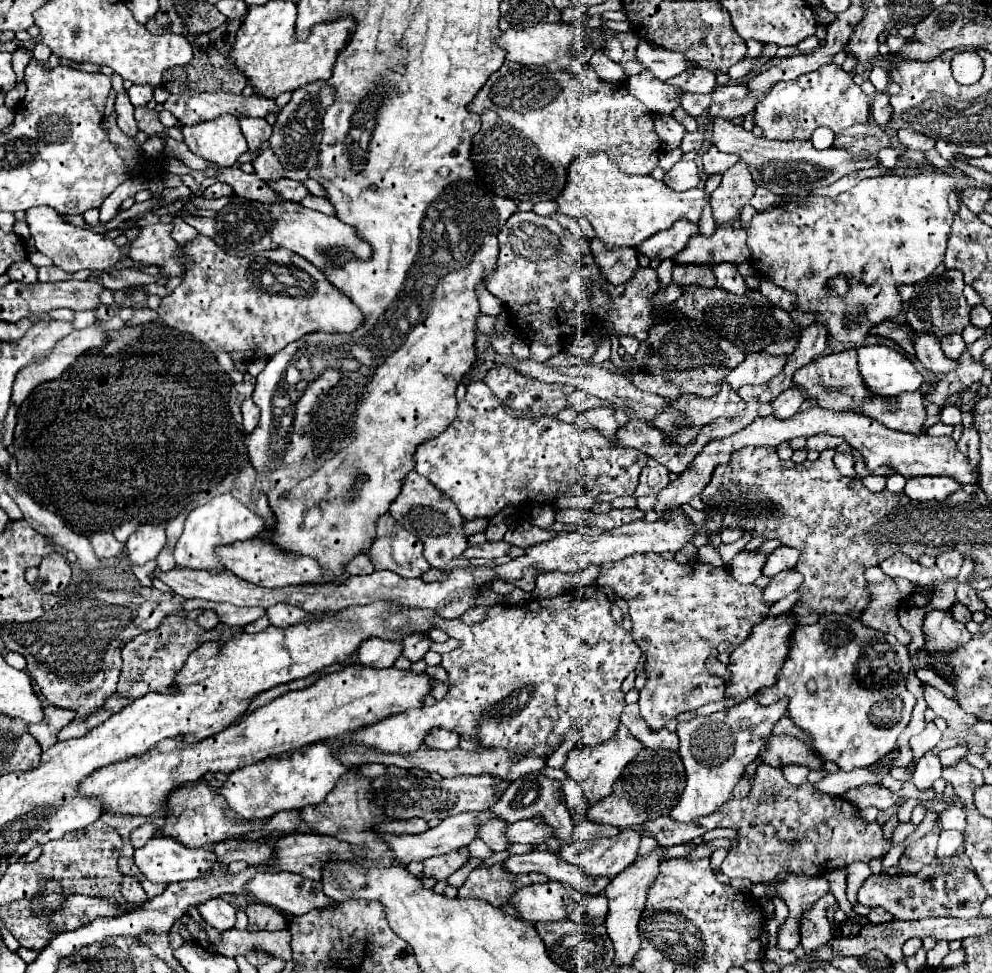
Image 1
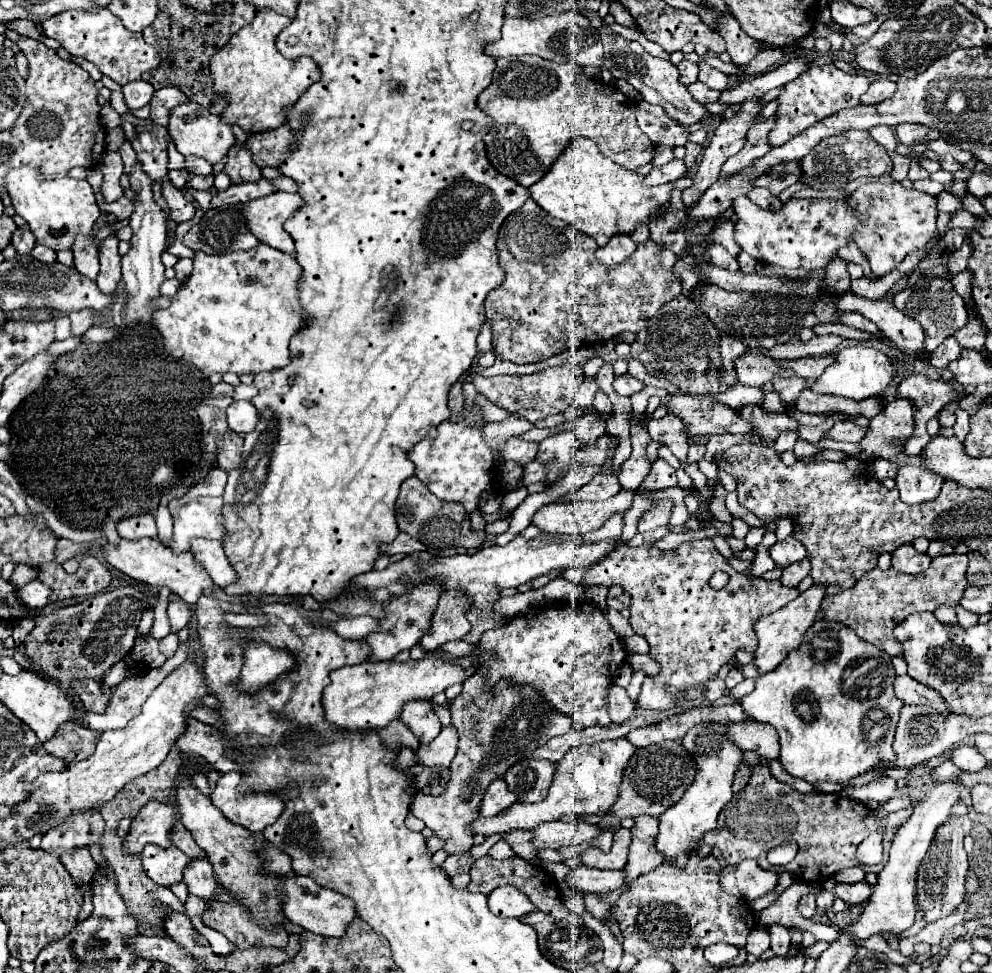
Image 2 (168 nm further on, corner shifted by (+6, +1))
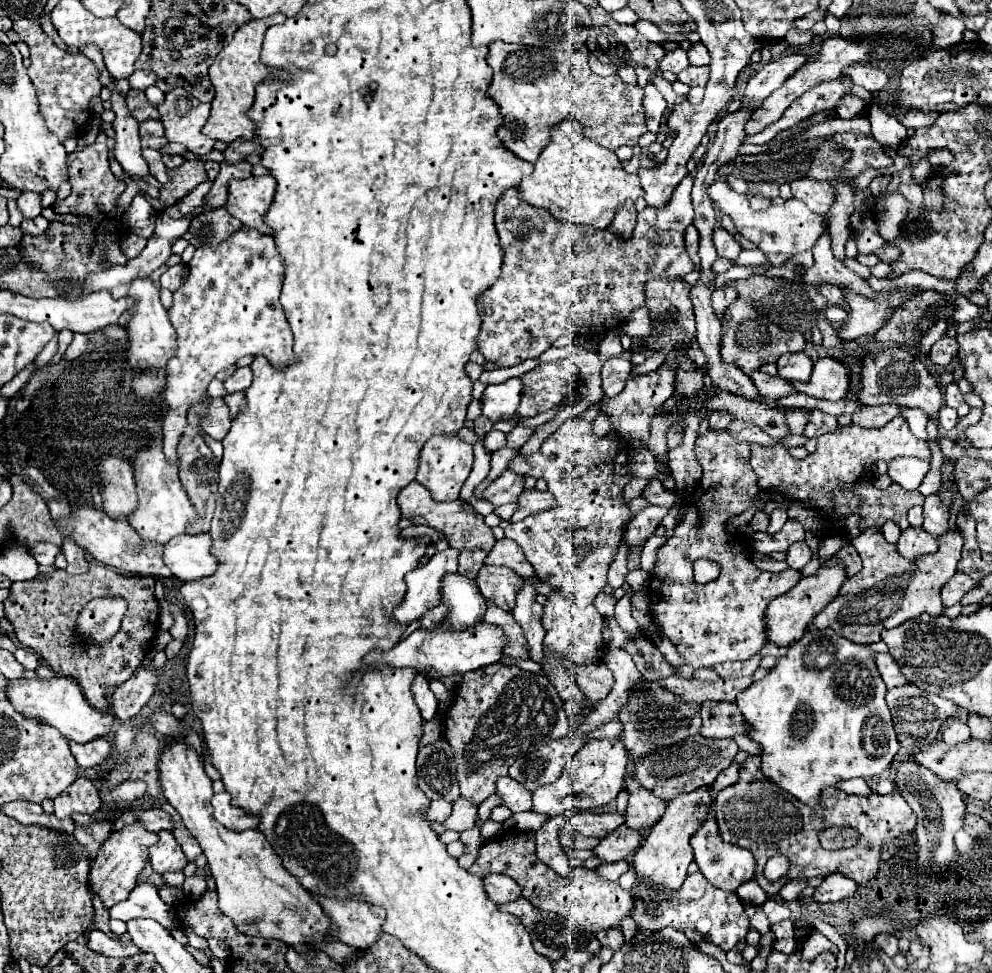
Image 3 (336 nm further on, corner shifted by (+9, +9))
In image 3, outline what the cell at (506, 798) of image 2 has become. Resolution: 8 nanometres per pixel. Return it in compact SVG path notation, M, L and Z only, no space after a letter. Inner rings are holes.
M502 776L496 782L496 796L500 798L500 806L510 808L512 812L526 812L532 808L532 794L510 776Z

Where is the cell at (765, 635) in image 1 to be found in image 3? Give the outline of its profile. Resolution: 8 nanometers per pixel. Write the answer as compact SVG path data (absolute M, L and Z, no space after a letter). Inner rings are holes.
M820 566L820 570L814 576L802 578L796 584L796 588L792 588L784 596L778 596L776 600L772 600L766 610L766 616L764 616L768 642L776 644L776 646L790 646L792 642L800 640L804 636L806 626L810 624L812 616L816 612L820 612L820 608L824 608L824 604L828 604L828 600L832 600L832 596L836 596L836 592L844 580L846 580L846 572L842 566Z

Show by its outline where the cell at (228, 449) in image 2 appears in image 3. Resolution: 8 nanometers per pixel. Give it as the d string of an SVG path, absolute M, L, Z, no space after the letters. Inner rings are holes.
M210 398L208 416L202 420L202 430L214 438L222 440L230 430L230 410L222 398Z

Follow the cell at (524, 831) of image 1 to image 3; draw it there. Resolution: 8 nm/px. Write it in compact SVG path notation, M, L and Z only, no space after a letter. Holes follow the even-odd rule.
M576 812L562 828L560 834L582 834L604 838L612 830L624 824L622 814L594 814L594 812Z

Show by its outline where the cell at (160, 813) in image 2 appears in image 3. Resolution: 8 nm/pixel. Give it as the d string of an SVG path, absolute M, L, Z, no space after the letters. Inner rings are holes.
M136 820L134 824L126 824L122 830L118 830L104 842L104 848L100 850L98 860L90 870L90 888L94 894L102 898L106 908L112 908L116 902L122 902L128 898L128 894L136 886L138 872L148 860L148 846L154 844L156 840L158 840L158 834L146 830L142 820Z

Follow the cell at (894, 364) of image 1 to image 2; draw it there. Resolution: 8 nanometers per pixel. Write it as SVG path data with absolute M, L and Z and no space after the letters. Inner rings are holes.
M859 344L859 346L841 348L833 354L835 354L835 362L829 368L825 368L823 376L819 376L819 380L815 380L815 384L811 386L815 394L833 394L851 400L865 400L865 398L879 396L895 376L895 368L889 362L889 358L875 348L867 348Z

